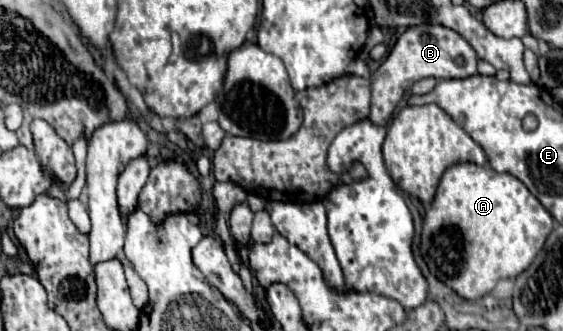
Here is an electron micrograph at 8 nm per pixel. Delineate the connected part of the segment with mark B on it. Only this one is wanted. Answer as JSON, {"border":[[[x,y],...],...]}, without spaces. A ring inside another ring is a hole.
{"border":[[[416,25],[408,27],[392,47],[390,55],[384,59],[384,63],[378,67],[378,71],[372,73],[372,113],[370,121],[378,125],[386,125],[392,117],[396,105],[402,101],[404,93],[420,79],[434,77],[434,79],[464,79],[470,75],[476,75],[476,63],[478,55],[470,47],[466,39],[462,39],[456,31],[444,27],[444,25]]]}

